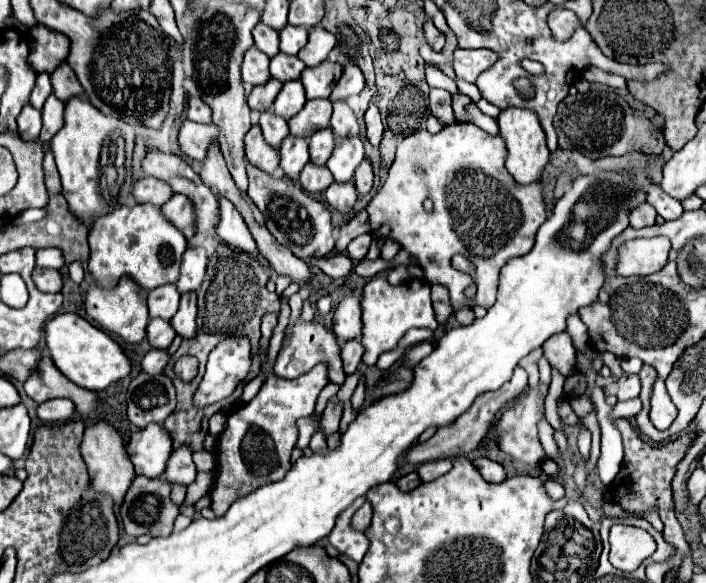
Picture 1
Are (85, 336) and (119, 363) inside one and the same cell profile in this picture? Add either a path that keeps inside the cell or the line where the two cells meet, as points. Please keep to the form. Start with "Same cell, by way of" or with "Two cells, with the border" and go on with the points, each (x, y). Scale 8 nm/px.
Same cell, by way of (97, 358)

